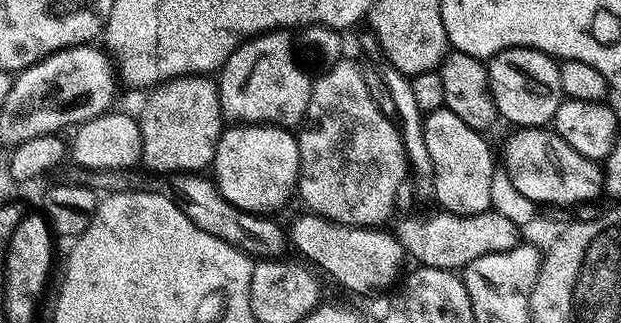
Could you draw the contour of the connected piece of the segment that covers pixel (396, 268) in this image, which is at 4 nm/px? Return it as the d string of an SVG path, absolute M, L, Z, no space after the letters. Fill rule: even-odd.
M316 213L302 214L288 226L288 240L291 247L293 244L301 253L298 254L306 256L304 258L311 265L322 268L342 287L356 294L374 294L388 287L391 289L397 283L403 273L406 253L400 240L391 231L350 227L348 224L334 223Z

